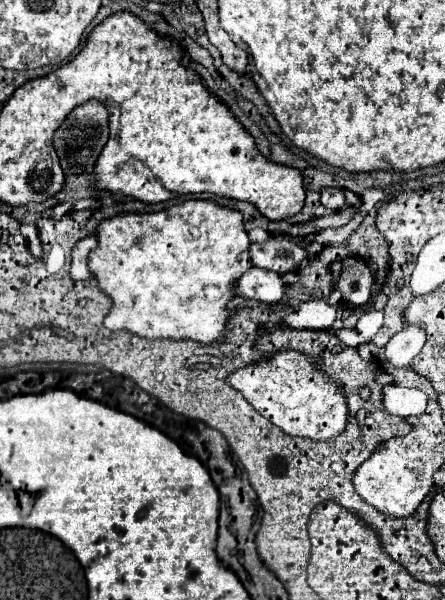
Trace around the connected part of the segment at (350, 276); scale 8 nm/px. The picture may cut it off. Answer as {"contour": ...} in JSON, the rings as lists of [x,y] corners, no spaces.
{"contour":[[[346,258],[344,272],[338,280],[342,300],[354,306],[362,306],[370,298],[372,286],[374,286],[374,276],[368,264],[360,258]]]}

